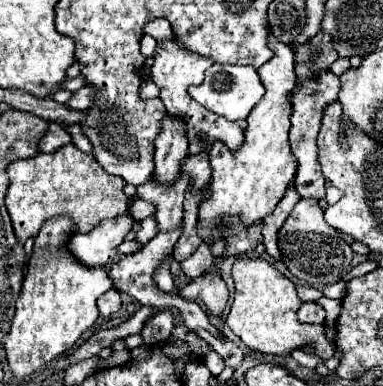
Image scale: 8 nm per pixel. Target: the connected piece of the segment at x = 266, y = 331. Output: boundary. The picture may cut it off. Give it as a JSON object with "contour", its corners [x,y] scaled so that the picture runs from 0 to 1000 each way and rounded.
{"contour":[[[619,668],[608,684],[614,762],[593,819],[593,845],[655,902],[687,917],[749,922],[770,902],[807,896],[817,886],[822,917],[843,933],[875,917],[869,891],[849,876],[843,845],[791,839],[775,824],[775,803],[791,788],[770,756],[770,736],[744,720],[713,684],[687,668]]]}

